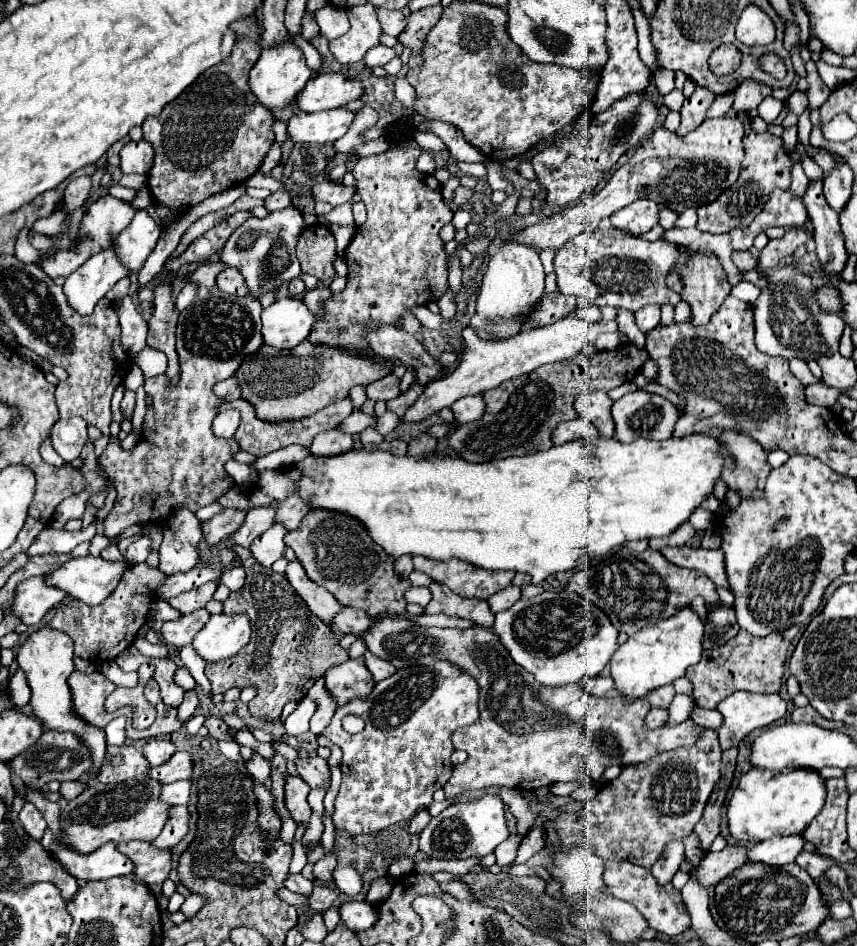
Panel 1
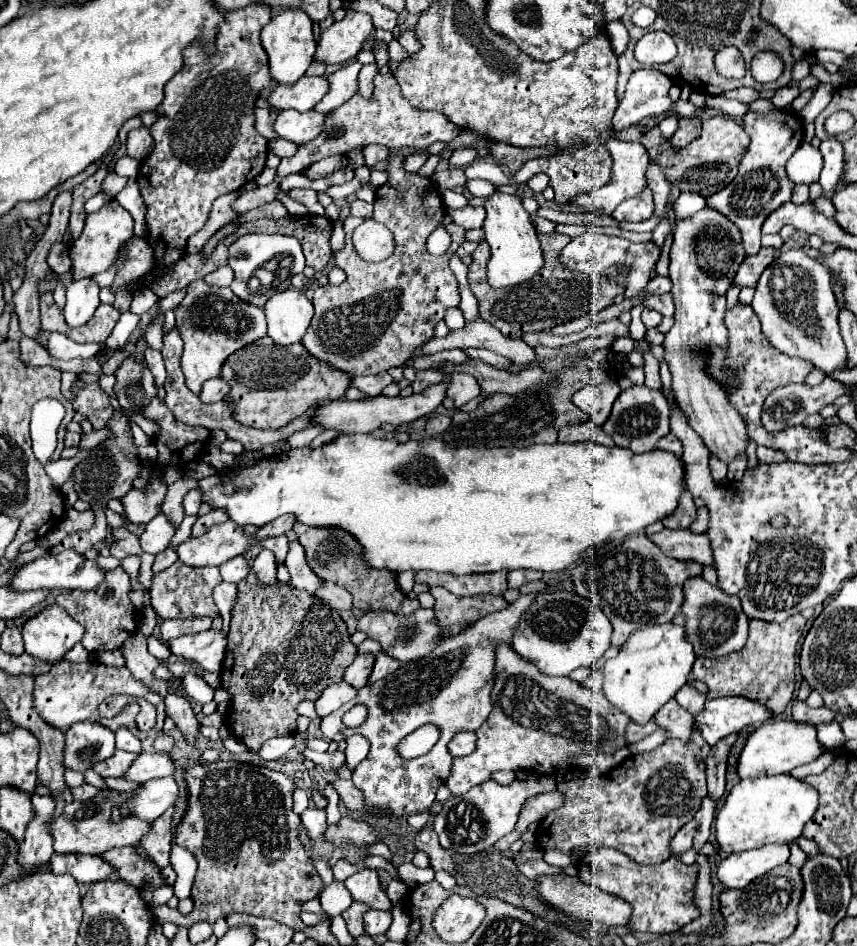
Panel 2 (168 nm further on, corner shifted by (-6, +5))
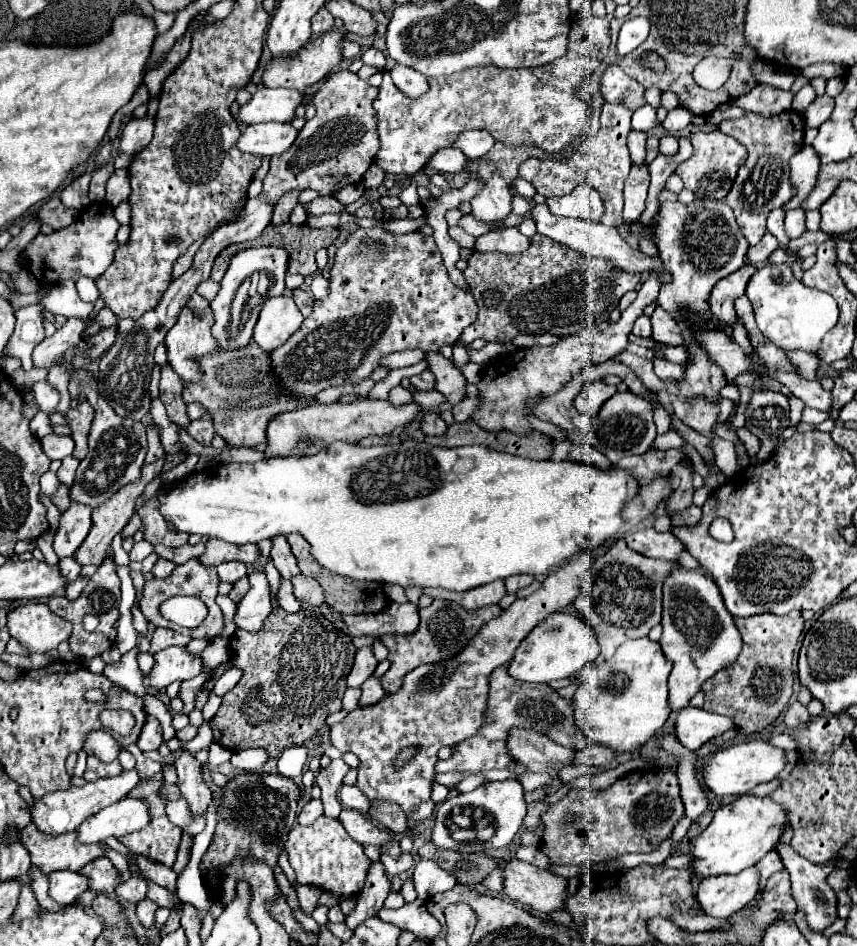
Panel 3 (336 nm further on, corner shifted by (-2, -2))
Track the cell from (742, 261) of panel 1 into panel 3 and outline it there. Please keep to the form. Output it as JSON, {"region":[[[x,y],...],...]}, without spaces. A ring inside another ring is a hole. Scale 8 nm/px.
{"region":[[[783,111],[777,117],[763,119],[753,113],[745,113],[739,119],[725,119],[719,125],[719,131],[731,135],[739,143],[743,143],[749,151],[745,165],[739,169],[737,179],[729,195],[725,197],[727,205],[735,211],[735,217],[749,241],[749,245],[759,243],[765,235],[765,221],[773,209],[779,209],[791,197],[795,197],[795,187],[789,181],[789,159],[795,155],[803,145],[805,123],[801,113],[797,111]]]}

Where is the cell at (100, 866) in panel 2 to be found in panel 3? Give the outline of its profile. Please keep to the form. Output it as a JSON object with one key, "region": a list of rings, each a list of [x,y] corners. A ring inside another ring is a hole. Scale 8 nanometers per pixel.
{"region":[[[55,871],[49,875],[49,897],[59,905],[71,905],[75,899],[87,891],[87,877],[73,871]]]}

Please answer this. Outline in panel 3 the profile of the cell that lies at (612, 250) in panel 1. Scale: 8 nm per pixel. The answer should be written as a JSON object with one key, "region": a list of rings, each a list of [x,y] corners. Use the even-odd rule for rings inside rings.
{"region":[[[659,305],[653,311],[651,339],[663,345],[671,345],[671,347],[683,345],[683,335],[679,335],[679,323],[675,323],[675,319],[671,319],[671,315],[667,315],[667,311],[663,311]]]}

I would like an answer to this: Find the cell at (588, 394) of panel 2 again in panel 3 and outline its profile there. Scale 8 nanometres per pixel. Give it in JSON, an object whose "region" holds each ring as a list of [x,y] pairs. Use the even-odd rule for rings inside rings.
{"region":[[[595,381],[595,383],[585,383],[579,391],[579,395],[575,397],[575,409],[579,413],[585,415],[597,415],[597,411],[601,409],[603,401],[609,399],[617,389],[613,385],[607,385],[603,381]]]}

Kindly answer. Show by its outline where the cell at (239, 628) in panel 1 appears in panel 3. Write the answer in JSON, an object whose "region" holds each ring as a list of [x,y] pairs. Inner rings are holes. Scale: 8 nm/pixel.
{"region":[[[167,647],[153,655],[155,665],[149,671],[149,685],[153,689],[167,689],[173,681],[187,681],[199,675],[199,655],[187,653],[185,647]]]}

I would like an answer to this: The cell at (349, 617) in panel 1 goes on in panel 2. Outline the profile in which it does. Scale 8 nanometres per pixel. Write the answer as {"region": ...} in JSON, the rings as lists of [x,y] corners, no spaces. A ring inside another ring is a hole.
{"region":[[[325,582],[325,586],[319,588],[315,594],[335,610],[353,610],[351,594],[333,582]]]}

